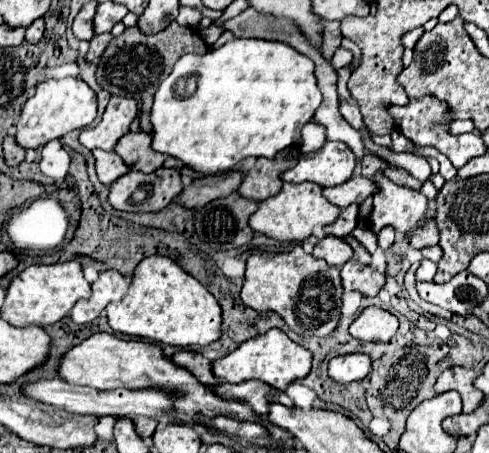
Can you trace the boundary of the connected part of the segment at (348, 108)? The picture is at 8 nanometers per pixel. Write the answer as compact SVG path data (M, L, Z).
M341 102L339 110L341 110L343 118L345 118L355 130L359 130L359 132L361 132L361 130L367 130L367 126L365 126L365 122L363 122L363 118L361 118L359 106L357 106L355 102Z

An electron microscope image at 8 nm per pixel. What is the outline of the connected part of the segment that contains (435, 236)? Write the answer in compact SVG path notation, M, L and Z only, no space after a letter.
M427 220L427 224L419 230L415 230L411 236L405 236L403 240L407 248L423 248L423 246L433 246L439 242L439 232L437 224L433 220Z

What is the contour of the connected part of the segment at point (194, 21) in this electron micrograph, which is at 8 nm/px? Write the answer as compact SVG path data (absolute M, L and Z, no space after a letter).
M181 6L181 8L179 8L177 22L179 22L181 26L191 26L191 28L197 28L199 20L201 20L201 14L199 14L197 10L193 10L193 8L185 8L185 6Z

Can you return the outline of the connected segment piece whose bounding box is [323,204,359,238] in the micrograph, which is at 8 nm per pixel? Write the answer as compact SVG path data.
M351 204L351 206L343 208L339 218L333 224L325 226L323 230L325 230L325 234L333 234L333 236L339 236L339 238L345 238L357 226L357 216L359 216L359 204Z

